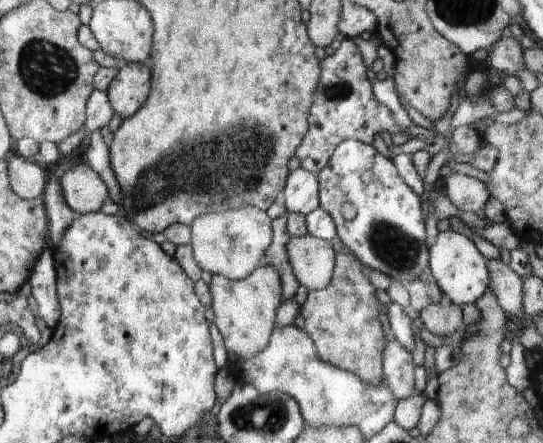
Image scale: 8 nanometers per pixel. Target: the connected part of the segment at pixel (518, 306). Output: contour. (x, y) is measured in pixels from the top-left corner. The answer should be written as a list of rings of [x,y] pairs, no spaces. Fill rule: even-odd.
[[[488,259],[485,263],[489,272],[489,287],[494,291],[504,312],[511,319],[525,318],[521,277],[501,259]]]

